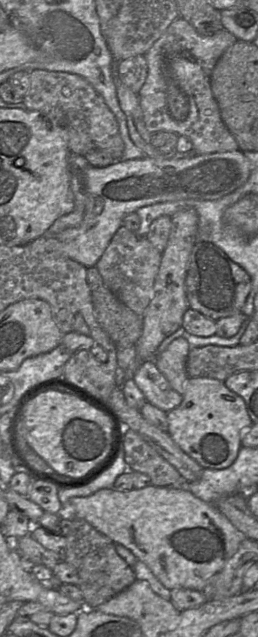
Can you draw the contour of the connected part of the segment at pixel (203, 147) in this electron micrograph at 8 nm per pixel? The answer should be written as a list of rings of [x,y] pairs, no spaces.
[[[182,17],[176,18],[169,25],[166,31],[161,35],[161,37],[152,45],[152,47],[145,54],[145,58],[147,61],[147,77],[144,85],[142,86],[141,90],[138,93],[138,97],[139,97],[140,107],[142,110],[143,121],[149,133],[168,131],[168,132],[174,132],[179,136],[185,136],[192,142],[193,150],[195,151],[196,155],[210,154],[216,152],[228,152],[228,151],[235,151],[239,149],[234,136],[231,134],[229,129],[222,121],[220,110],[212,93],[211,83],[210,83],[211,73],[216,63],[218,62],[219,58],[222,56],[224,51],[228,47],[233,45],[236,41],[237,38],[225,29],[219,30],[218,32],[210,36],[201,35],[189,22],[187,22]]]

